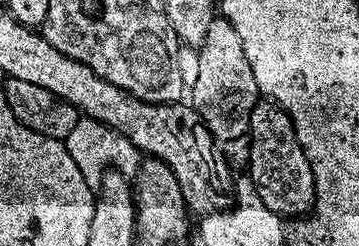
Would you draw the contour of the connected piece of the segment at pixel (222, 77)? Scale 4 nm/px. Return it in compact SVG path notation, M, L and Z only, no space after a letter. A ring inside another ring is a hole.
M215 17L208 28L208 36L198 50L200 60L200 76L192 89L192 105L198 111L202 121L206 123L208 132L218 144L218 151L223 154L231 167L245 167L250 161L250 117L254 106L260 101L256 76L252 76L252 64L248 64L248 56L244 56L244 44L240 44L240 35L226 18Z

